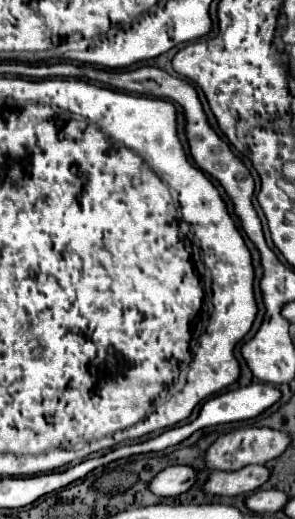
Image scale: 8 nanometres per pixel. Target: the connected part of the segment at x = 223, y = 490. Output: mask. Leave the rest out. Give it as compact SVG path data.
M246 465L238 471L214 471L204 485L206 493L214 495L246 495L262 487L270 479L270 469L264 465Z

